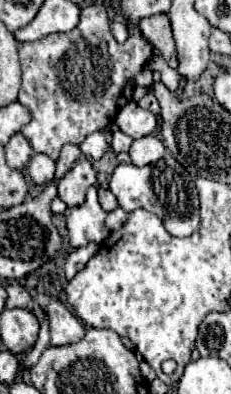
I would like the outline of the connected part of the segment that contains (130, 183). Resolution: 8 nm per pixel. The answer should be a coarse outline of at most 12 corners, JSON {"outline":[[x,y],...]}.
{"outline":[[173,157],[119,163],[109,189],[175,237],[197,229],[195,181]]}

